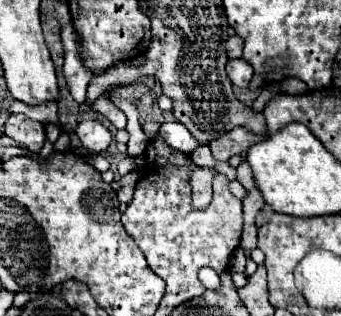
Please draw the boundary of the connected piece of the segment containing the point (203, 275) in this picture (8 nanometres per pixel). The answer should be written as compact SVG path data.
M202 267L198 272L198 278L205 289L218 290L221 286L219 275L210 267Z

